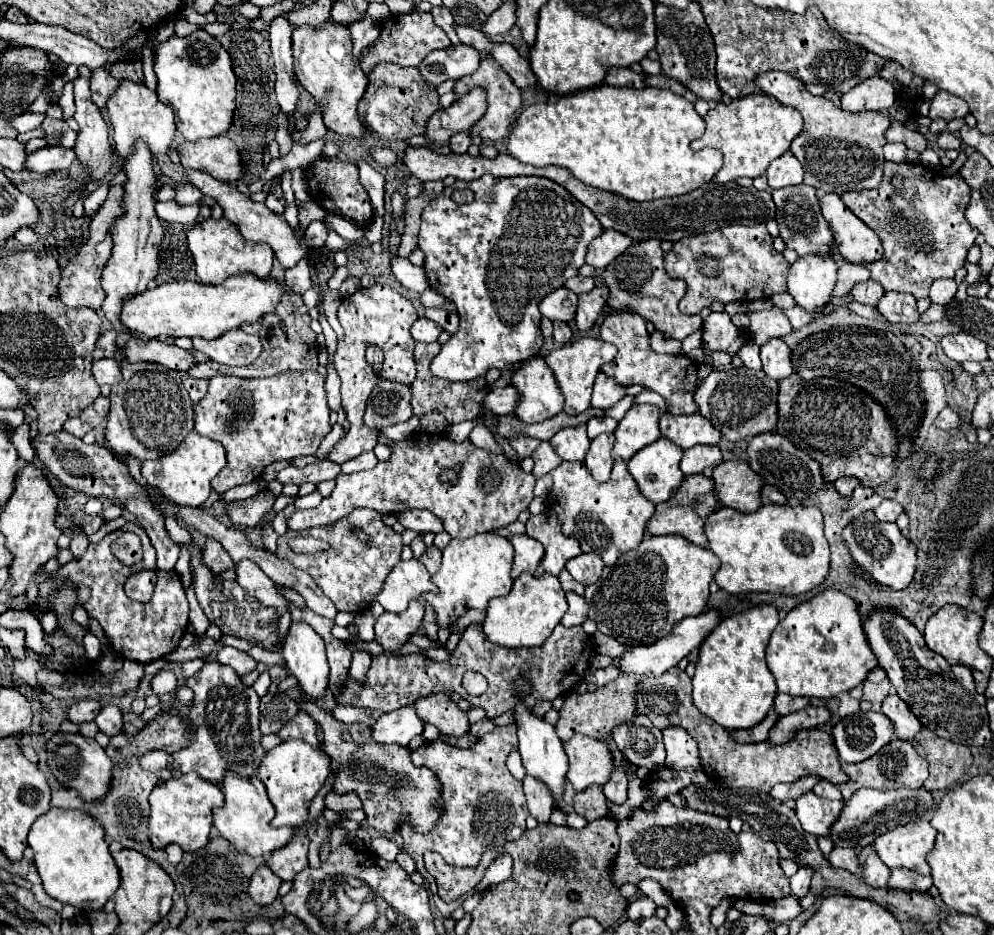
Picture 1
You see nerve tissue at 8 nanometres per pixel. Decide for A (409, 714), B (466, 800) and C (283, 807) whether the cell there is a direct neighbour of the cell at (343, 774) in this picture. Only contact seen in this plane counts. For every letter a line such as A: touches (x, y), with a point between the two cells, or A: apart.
A: touches (384, 743)
B: touches (438, 790)
C: touches (328, 757)

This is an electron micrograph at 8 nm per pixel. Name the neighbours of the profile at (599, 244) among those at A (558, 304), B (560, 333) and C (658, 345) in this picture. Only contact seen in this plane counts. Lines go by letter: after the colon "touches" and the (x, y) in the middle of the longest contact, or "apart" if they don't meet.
A: apart
B: apart
C: apart

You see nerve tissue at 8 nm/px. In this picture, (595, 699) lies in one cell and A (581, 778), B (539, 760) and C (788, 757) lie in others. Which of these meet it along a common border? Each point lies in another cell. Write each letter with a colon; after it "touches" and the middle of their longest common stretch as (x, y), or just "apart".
A: touches (584, 735)
B: touches (558, 735)
C: touches (636, 694)

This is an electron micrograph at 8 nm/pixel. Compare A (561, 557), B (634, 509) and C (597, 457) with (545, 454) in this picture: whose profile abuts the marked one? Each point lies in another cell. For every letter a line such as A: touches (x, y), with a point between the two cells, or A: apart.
A: apart
B: touches (555, 467)
C: apart

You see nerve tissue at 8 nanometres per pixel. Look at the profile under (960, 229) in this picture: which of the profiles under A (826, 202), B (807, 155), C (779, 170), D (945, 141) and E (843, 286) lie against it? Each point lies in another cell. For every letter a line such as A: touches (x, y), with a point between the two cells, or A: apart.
A: touches (867, 226)
B: touches (867, 188)
C: apart
D: apart
E: touches (868, 270)

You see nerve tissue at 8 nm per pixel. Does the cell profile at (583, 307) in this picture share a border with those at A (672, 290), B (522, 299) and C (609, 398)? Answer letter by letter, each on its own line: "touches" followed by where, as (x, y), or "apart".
A: touches (608, 292)
B: apart
C: apart

